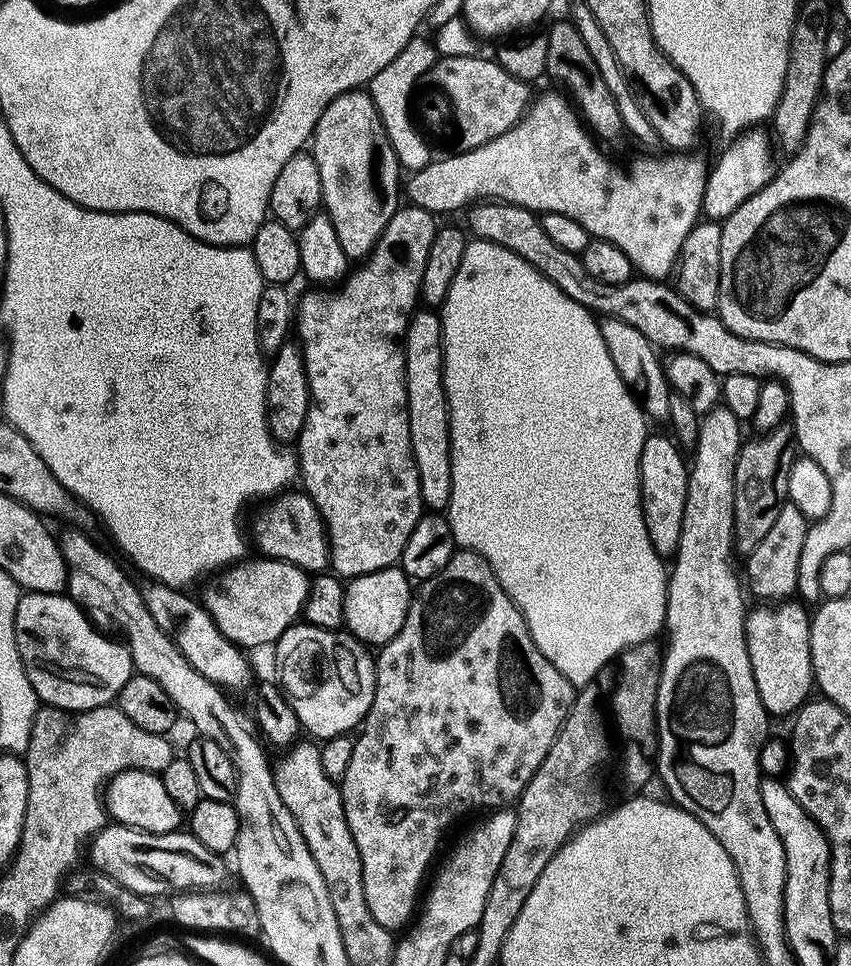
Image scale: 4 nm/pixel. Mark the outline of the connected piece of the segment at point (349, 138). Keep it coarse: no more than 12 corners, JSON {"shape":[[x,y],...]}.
{"shape":[[367,91],[315,121],[310,151],[349,261],[401,207],[402,169]]}

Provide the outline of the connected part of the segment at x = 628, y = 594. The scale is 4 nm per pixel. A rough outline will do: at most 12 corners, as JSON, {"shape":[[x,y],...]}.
{"shape":[[496,244],[442,306],[461,549],[583,690],[668,622],[649,421]]}

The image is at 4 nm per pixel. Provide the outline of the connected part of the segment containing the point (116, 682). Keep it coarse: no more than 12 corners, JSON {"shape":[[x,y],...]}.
{"shape":[[21,595],[16,641],[41,705],[89,712],[134,675],[67,595]]}

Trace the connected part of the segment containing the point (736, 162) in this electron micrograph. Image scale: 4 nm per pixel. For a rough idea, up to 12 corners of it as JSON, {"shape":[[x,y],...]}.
{"shape":[[767,131],[733,139],[708,176],[704,216],[723,222],[774,178]]}

